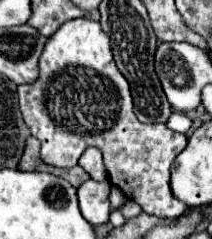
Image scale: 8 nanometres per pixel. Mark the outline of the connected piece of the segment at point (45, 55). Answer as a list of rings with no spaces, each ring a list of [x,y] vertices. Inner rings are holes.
[[[88,18],[64,22],[64,26],[60,26],[44,46],[44,52],[40,56],[40,82],[34,82],[32,86],[18,86],[18,98],[26,126],[30,128],[32,136],[42,142],[42,162],[56,168],[72,168],[78,164],[86,148],[96,146],[102,152],[110,184],[120,188],[128,200],[138,202],[146,214],[158,218],[178,218],[188,210],[188,206],[174,198],[170,190],[170,166],[174,158],[186,148],[188,138],[184,134],[172,132],[170,128],[166,128],[166,124],[148,126],[134,116],[128,80],[116,68],[110,52],[110,40],[102,32],[98,22],[92,22]]]

